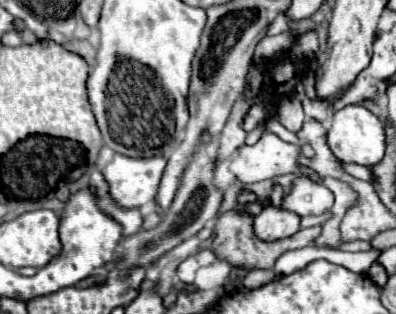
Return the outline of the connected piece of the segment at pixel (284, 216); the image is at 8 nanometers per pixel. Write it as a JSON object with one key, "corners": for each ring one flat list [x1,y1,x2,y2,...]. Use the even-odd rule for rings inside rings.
{"corners":[[274,184,270,198,274,198,274,206,266,206,256,218,254,218,254,234,260,240,272,242,280,238,288,238,300,230,300,218,298,214,290,214,288,210,278,210,278,198,282,198,282,186]]}

